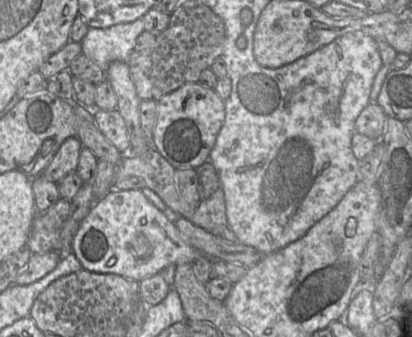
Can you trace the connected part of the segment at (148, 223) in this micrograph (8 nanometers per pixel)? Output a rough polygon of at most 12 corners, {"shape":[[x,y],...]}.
{"shape":[[111,190],[70,251],[137,282],[202,255],[141,190]]}

